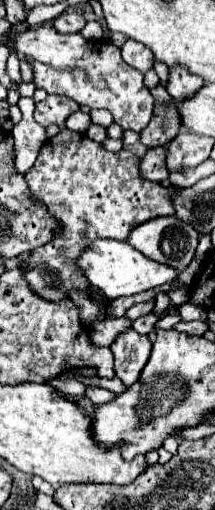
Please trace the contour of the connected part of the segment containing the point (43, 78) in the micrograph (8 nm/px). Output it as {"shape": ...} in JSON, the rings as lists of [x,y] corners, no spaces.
{"shape":[[[44,24],[44,26],[38,26],[38,28],[30,28],[22,34],[16,34],[16,52],[18,52],[20,60],[24,56],[32,64],[32,68],[36,72],[34,74],[34,84],[38,88],[48,90],[48,94],[70,96],[80,106],[88,104],[90,108],[106,108],[106,110],[112,112],[114,122],[120,124],[124,130],[140,132],[148,124],[148,120],[152,116],[154,98],[142,82],[144,76],[122,60],[120,48],[116,48],[114,44],[110,44],[110,42],[88,42],[82,34],[60,34],[60,32],[54,30],[52,24]]]}

